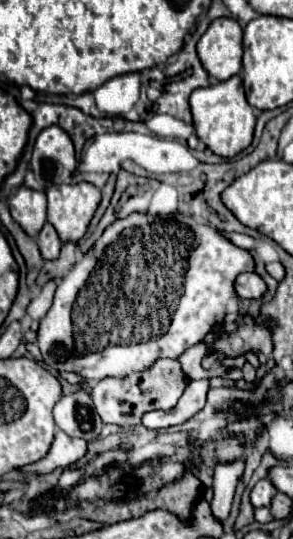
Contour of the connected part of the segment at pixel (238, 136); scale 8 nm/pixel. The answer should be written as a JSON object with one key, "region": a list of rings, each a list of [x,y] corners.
{"region":[[[233,75],[231,79],[221,81],[217,85],[195,89],[191,93],[189,103],[191,103],[195,133],[213,153],[221,157],[235,157],[245,147],[249,147],[253,139],[255,113],[253,113],[253,107],[245,99],[243,81],[239,75]]]}

